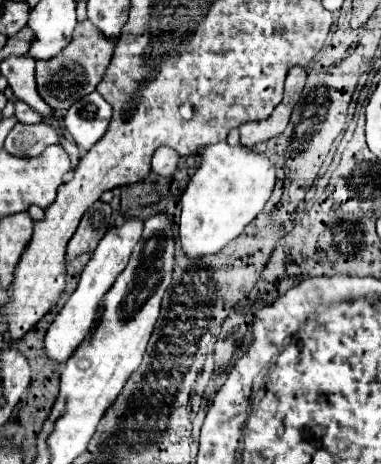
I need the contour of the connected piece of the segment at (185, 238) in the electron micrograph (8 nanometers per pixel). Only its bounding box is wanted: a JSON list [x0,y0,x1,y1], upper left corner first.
[179,142,275,258]

